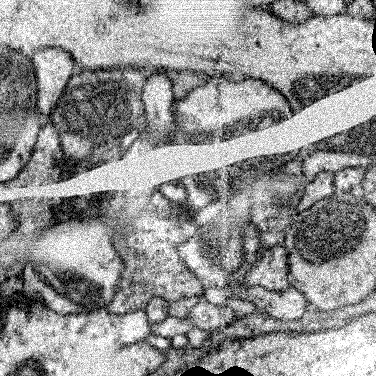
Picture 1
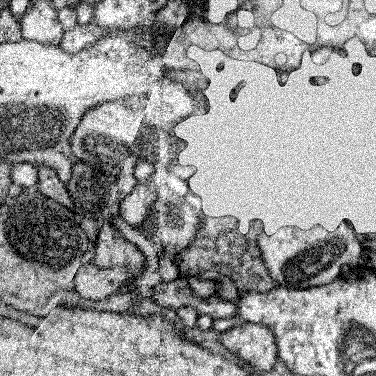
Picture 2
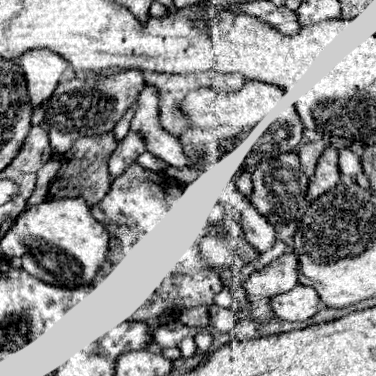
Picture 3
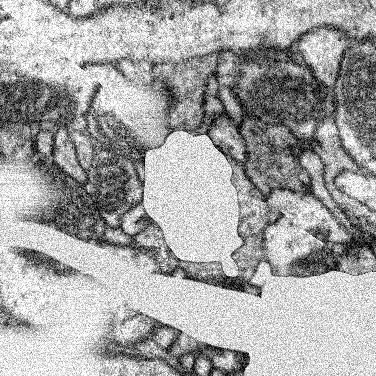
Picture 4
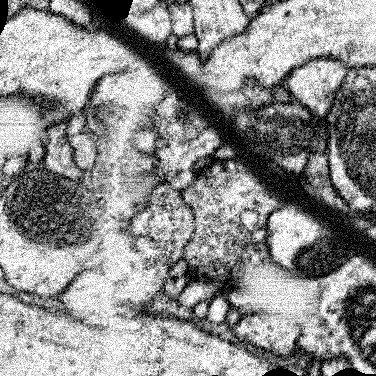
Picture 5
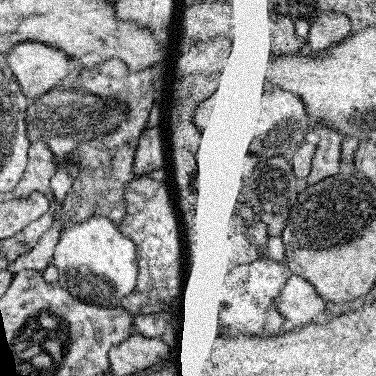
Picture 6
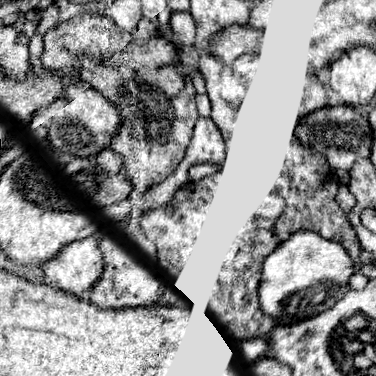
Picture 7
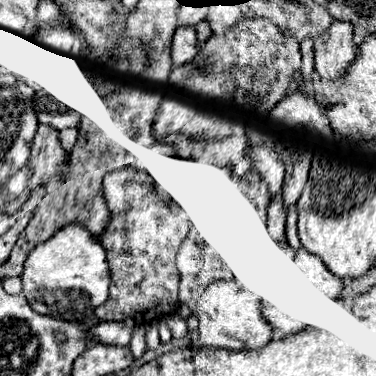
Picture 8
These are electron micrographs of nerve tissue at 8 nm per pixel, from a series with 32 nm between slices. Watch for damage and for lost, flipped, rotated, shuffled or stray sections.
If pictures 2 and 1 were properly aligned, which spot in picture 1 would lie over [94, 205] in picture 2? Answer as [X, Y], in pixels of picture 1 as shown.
[279, 205]

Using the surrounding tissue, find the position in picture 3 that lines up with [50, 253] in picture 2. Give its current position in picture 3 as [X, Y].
[331, 251]

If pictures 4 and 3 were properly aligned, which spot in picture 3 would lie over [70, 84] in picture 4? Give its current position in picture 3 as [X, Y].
[322, 99]

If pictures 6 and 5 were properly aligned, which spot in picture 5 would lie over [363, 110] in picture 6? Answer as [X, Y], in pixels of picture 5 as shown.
[26, 99]

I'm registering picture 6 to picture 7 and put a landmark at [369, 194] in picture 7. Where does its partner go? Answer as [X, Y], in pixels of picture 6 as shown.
[36, 179]

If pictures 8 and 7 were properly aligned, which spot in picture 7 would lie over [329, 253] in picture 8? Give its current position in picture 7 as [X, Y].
[53, 237]

